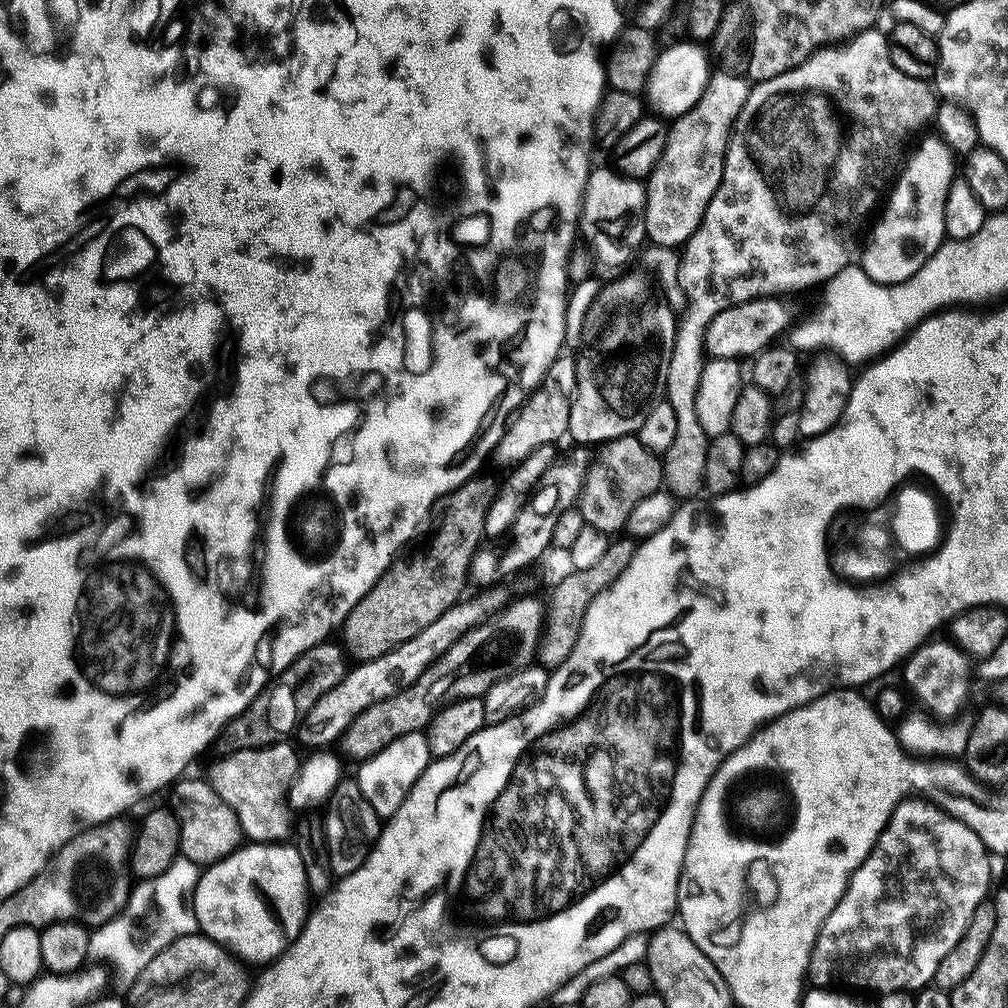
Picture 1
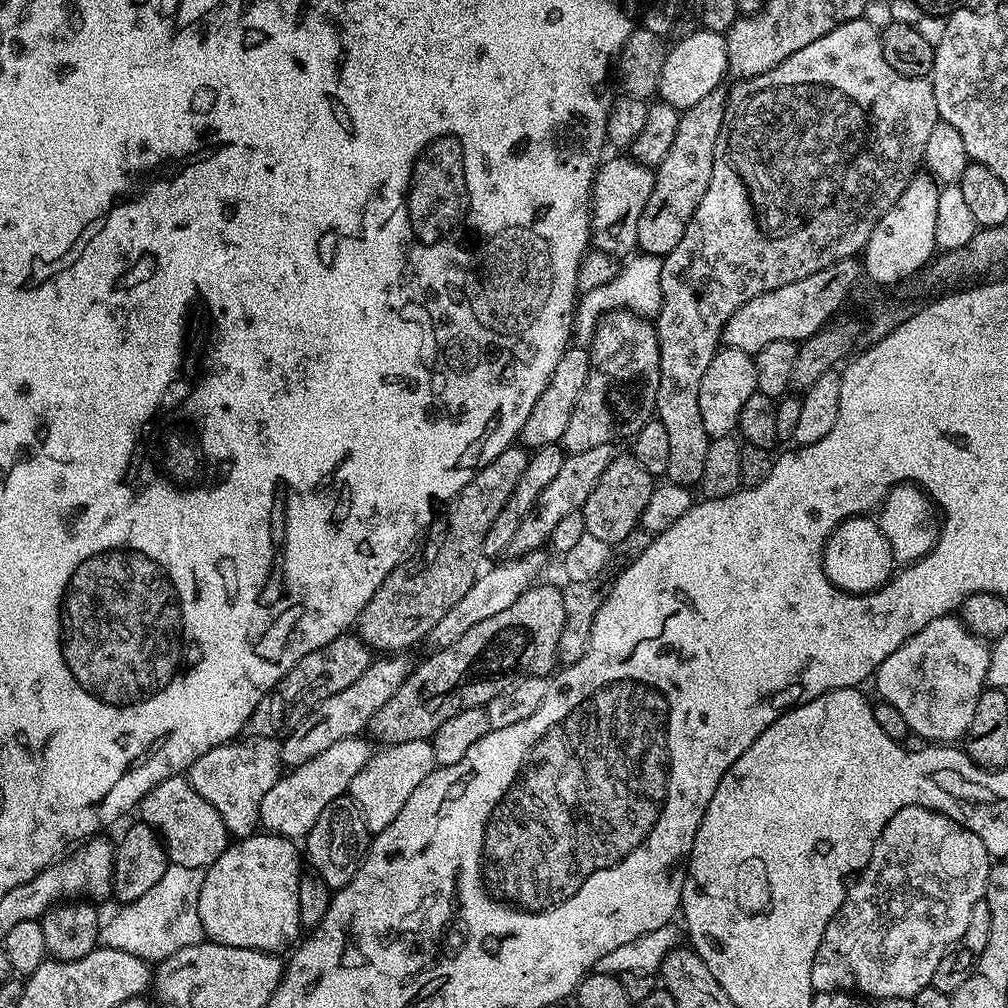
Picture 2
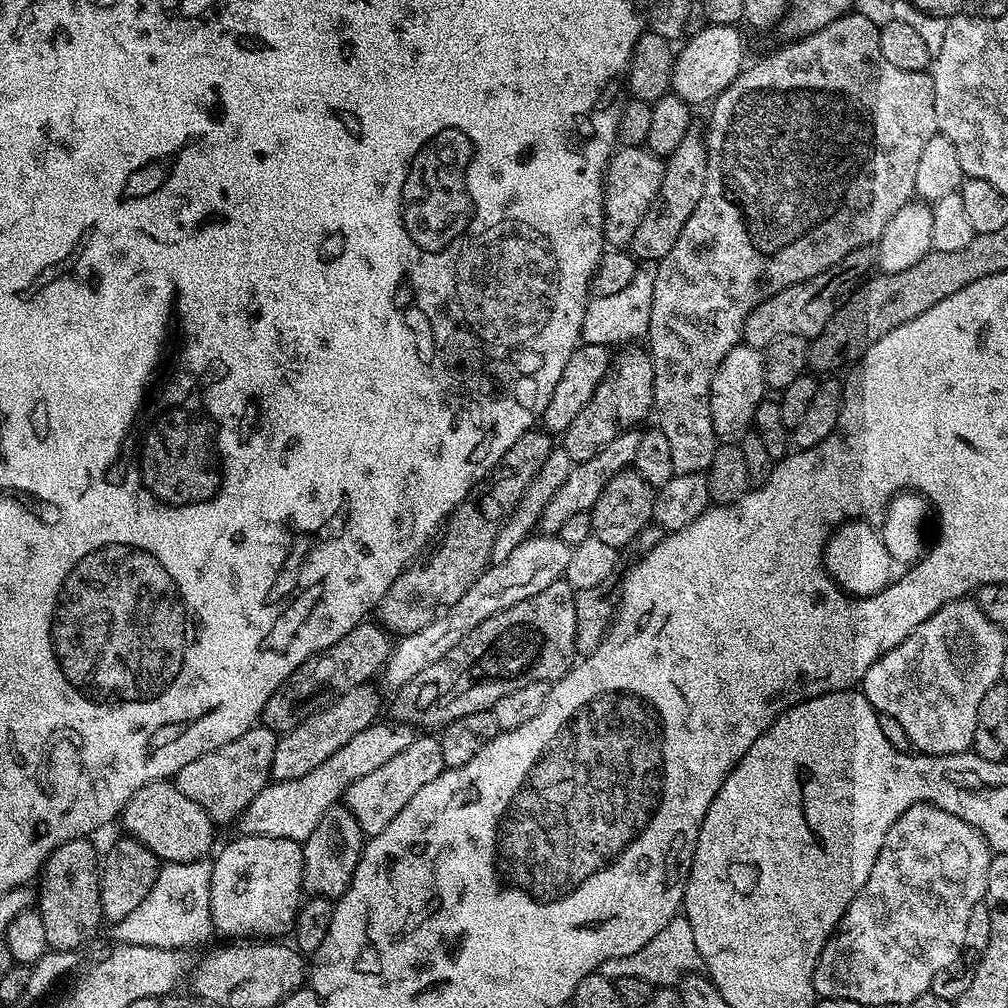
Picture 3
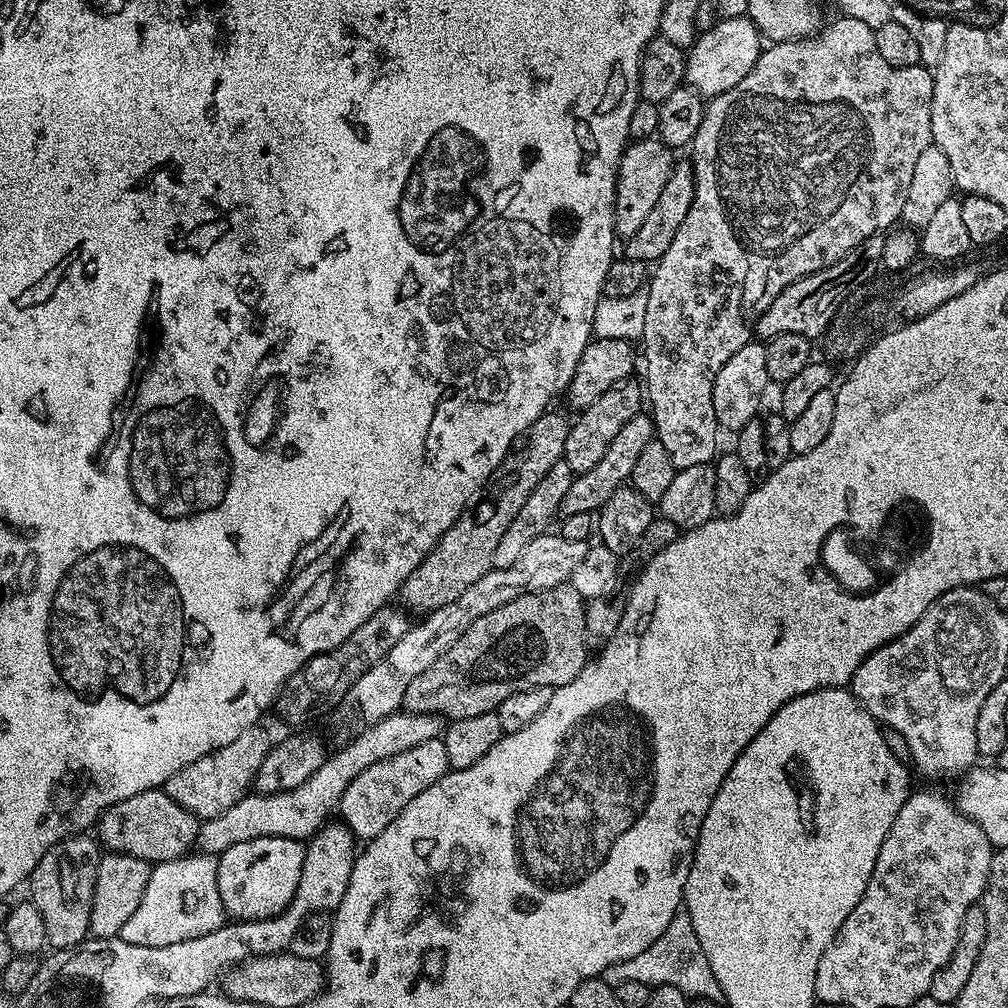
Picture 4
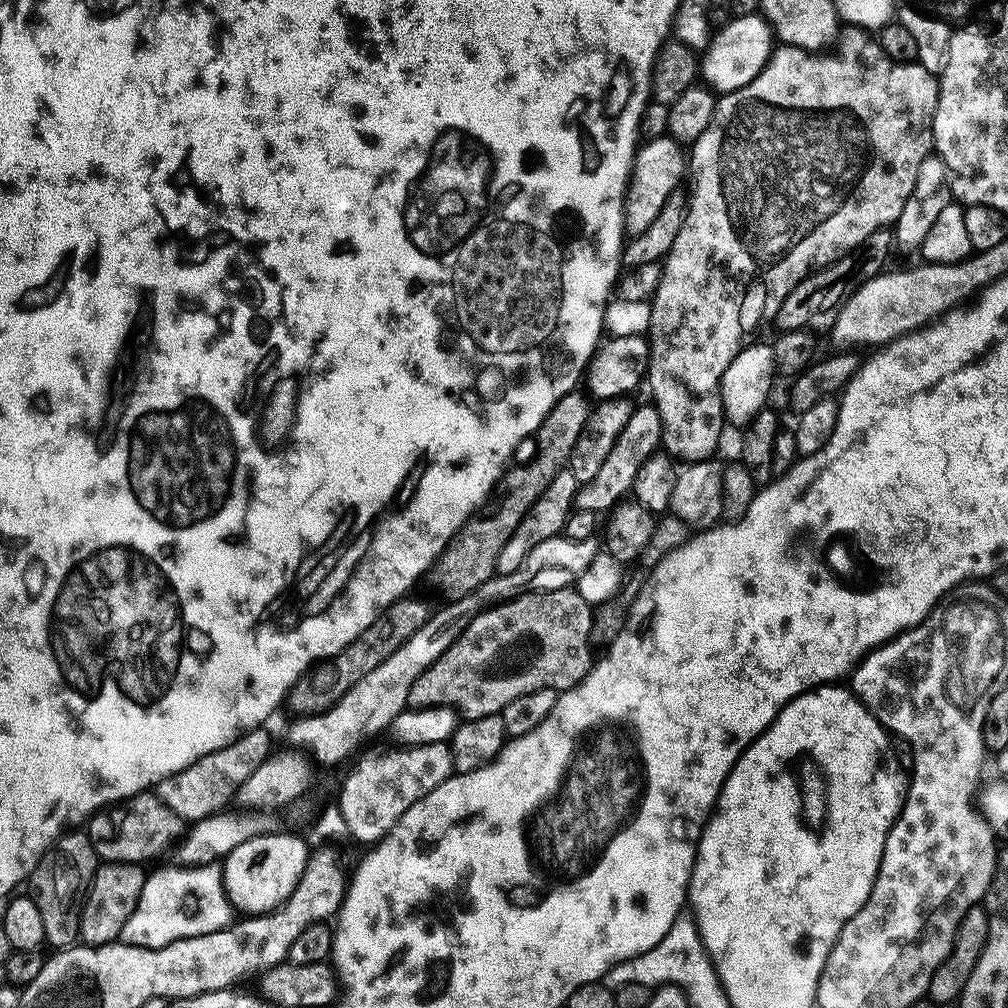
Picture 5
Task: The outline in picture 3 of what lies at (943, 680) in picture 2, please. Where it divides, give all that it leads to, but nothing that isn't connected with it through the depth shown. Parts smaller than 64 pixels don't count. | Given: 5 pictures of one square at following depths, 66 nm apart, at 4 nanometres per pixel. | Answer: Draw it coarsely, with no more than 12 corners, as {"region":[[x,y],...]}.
{"region":[[951,600],[866,670],[911,738],[964,736],[1006,633]]}

